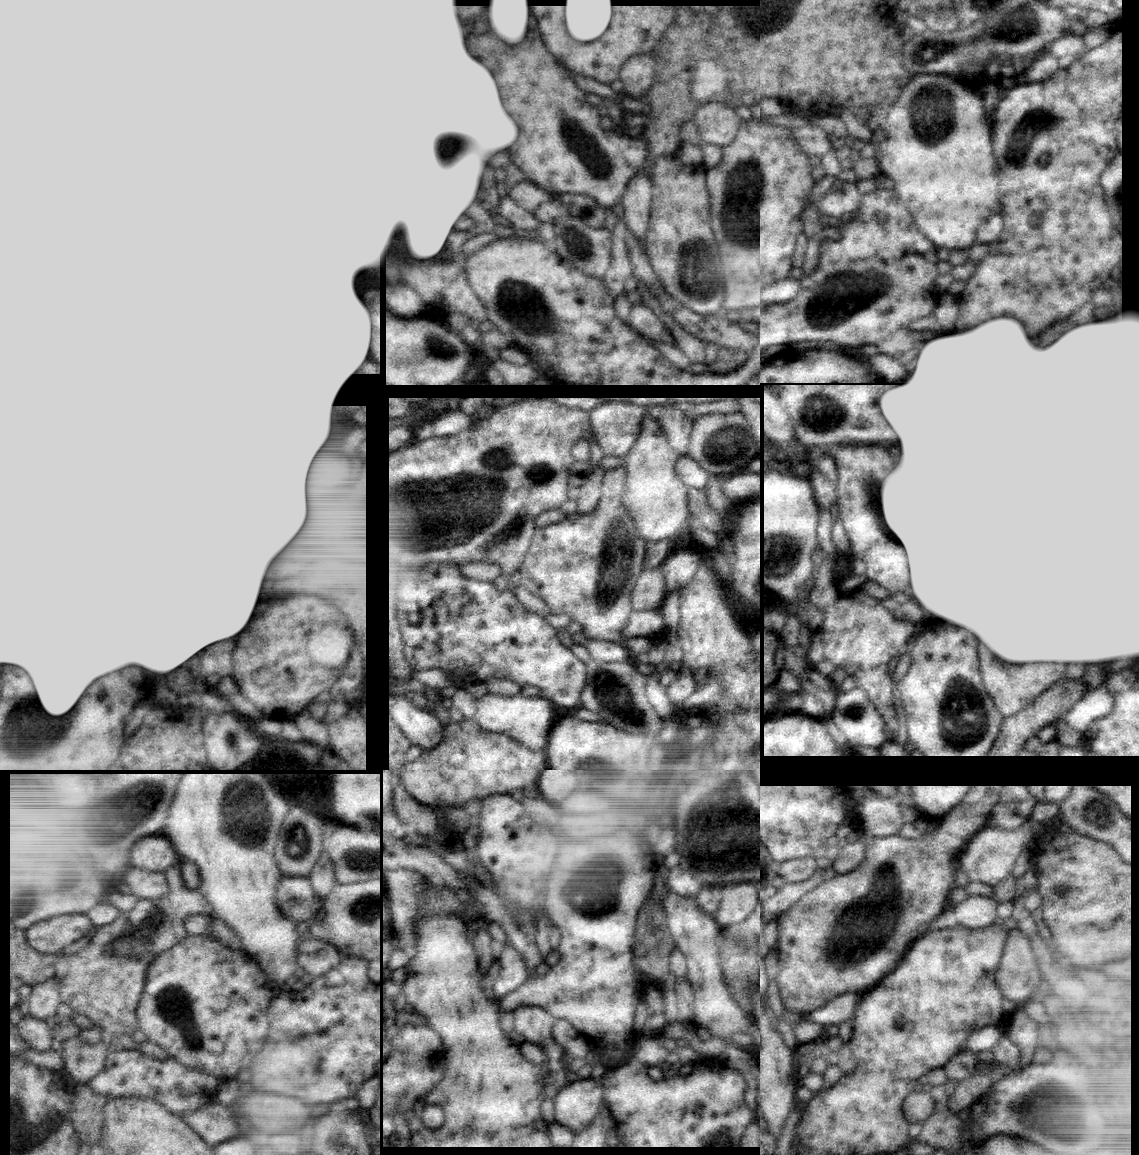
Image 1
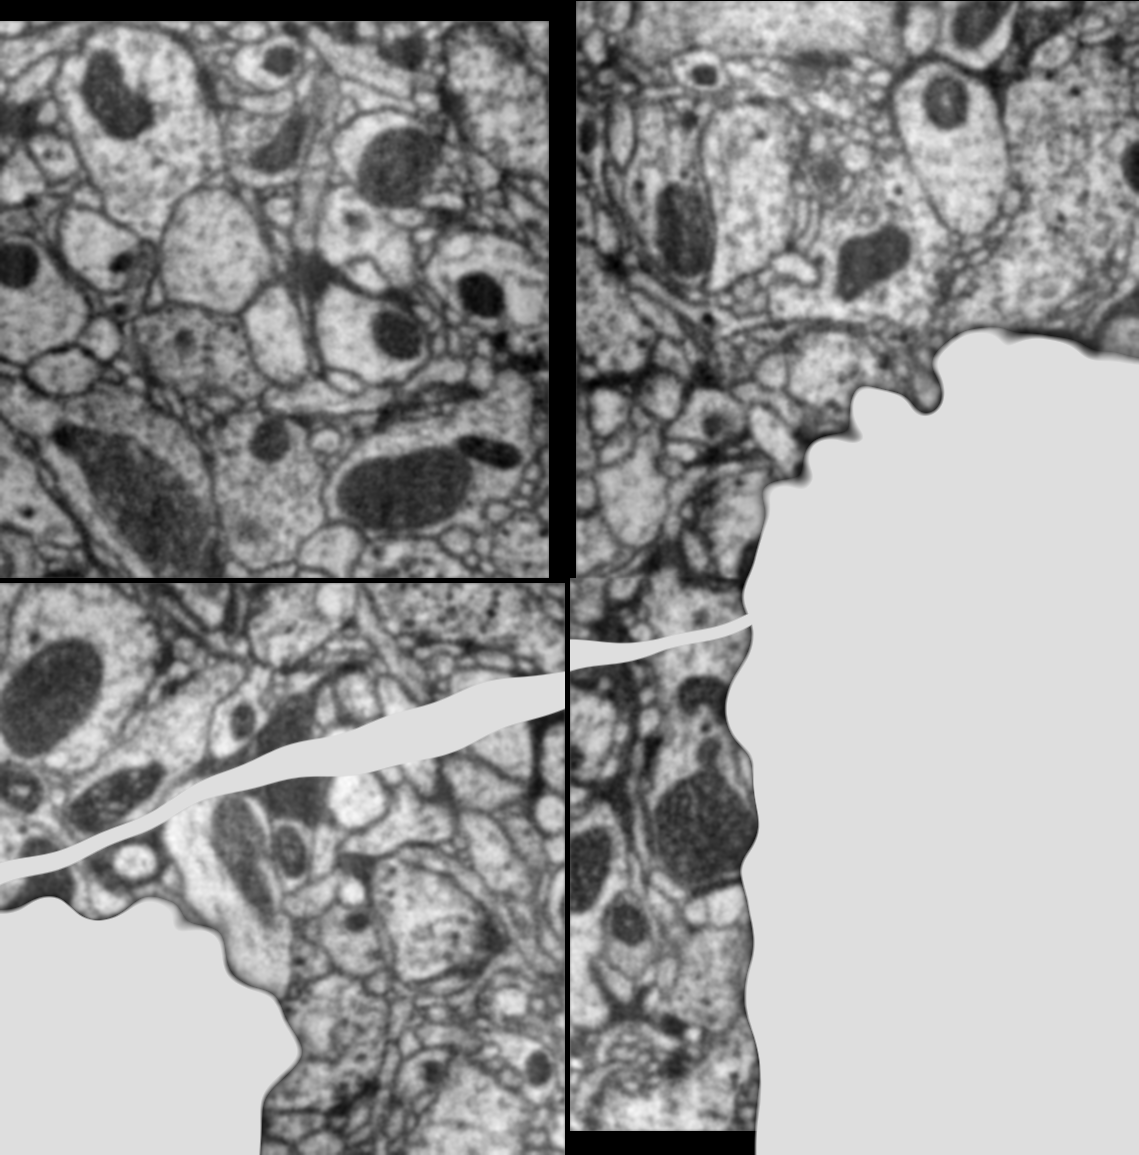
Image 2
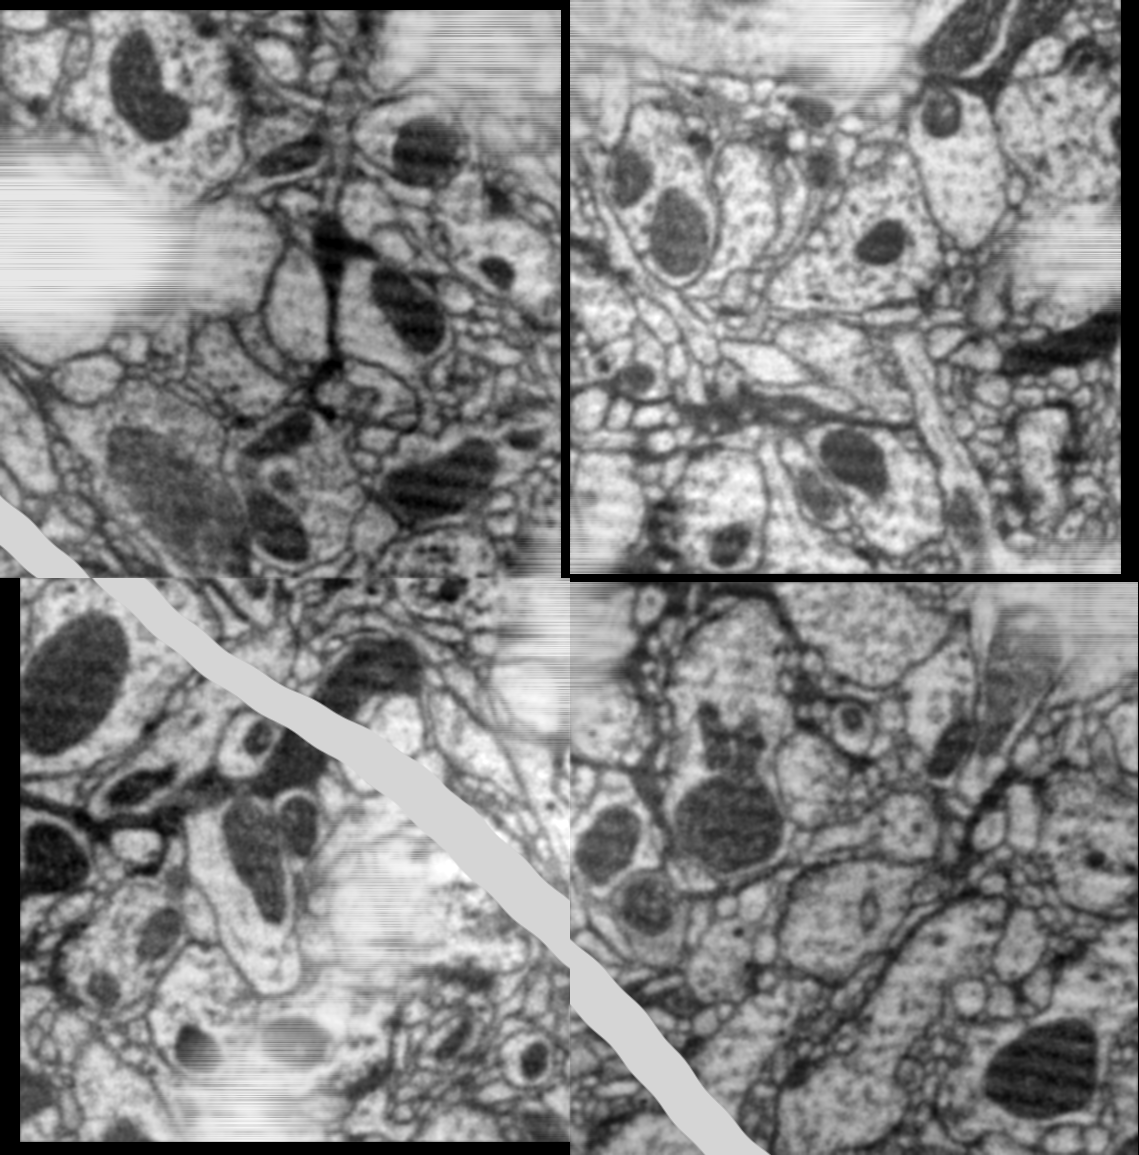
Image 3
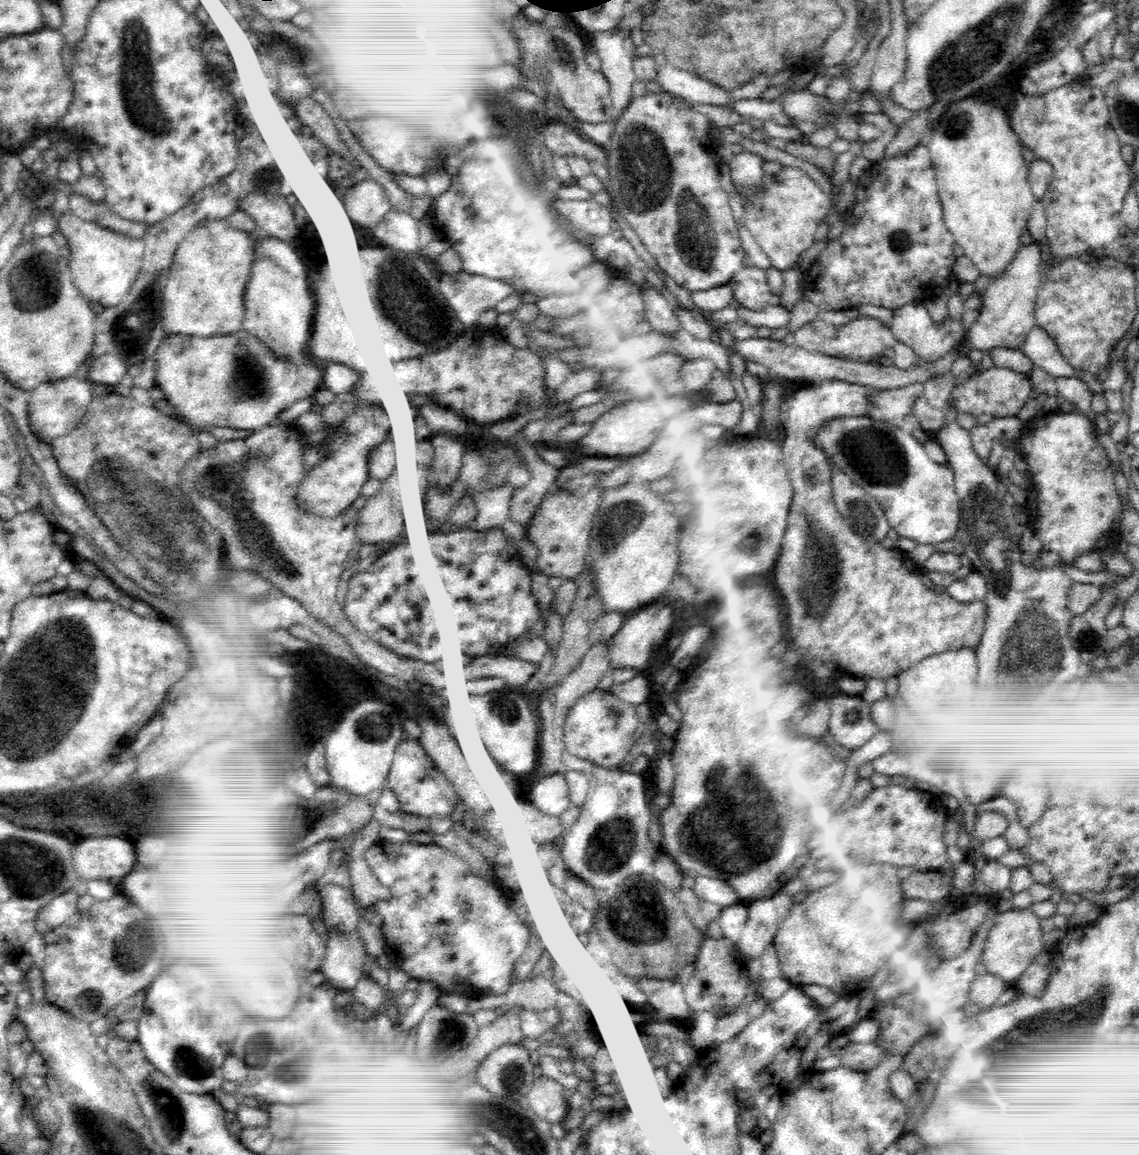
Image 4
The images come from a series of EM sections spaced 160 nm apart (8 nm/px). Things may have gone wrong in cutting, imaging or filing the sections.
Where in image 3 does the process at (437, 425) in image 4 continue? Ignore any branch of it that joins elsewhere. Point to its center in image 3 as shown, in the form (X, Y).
(393, 397)

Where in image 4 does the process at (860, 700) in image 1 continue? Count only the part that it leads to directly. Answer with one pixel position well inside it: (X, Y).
(850, 721)

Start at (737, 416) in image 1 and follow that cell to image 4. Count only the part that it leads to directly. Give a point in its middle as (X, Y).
(652, 465)

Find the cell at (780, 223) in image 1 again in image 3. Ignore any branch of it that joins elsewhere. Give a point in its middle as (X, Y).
(749, 206)

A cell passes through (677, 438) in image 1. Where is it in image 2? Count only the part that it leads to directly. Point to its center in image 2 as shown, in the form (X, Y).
(659, 392)

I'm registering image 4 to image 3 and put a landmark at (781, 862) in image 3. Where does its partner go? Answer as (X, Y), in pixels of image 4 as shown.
(788, 875)

